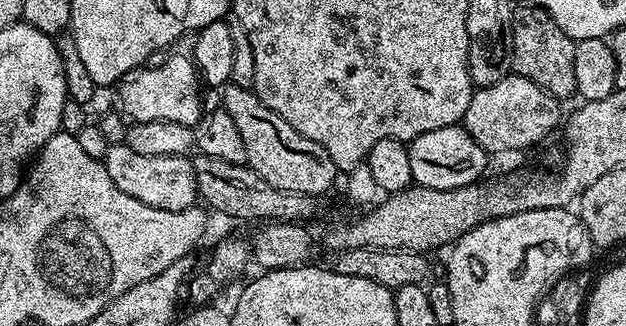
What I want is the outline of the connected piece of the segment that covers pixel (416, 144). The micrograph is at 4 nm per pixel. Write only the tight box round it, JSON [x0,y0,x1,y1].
[408,125,491,189]

